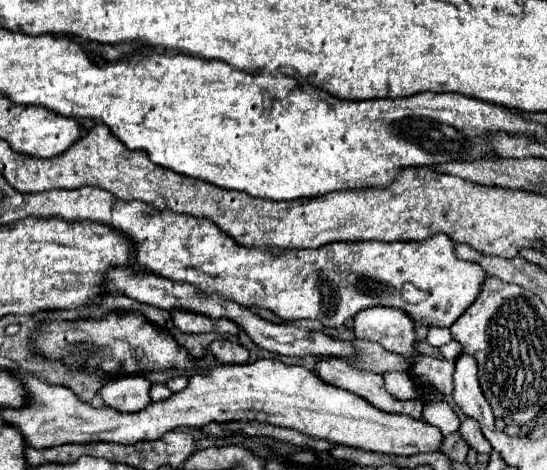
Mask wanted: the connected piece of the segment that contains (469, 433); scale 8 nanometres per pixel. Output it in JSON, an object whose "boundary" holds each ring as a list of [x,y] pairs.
{"boundary":[[[467,417],[467,419],[461,423],[461,429],[459,429],[459,431],[461,431],[463,439],[469,443],[469,447],[473,447],[477,453],[491,453],[491,445],[489,445],[489,441],[483,437],[477,419]]]}

